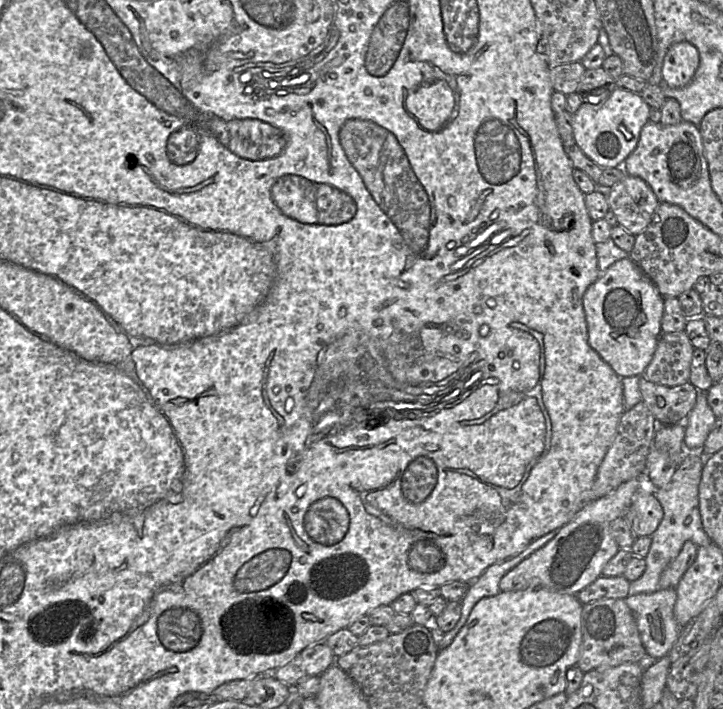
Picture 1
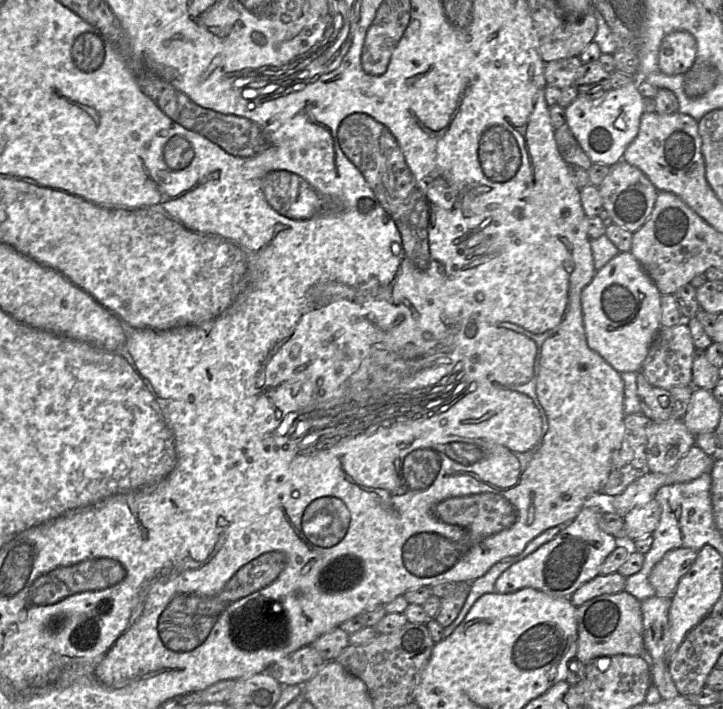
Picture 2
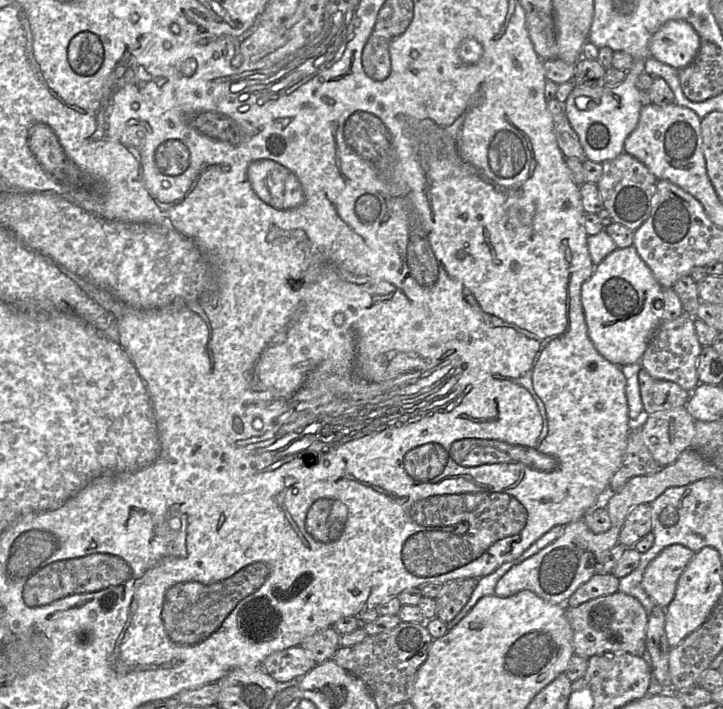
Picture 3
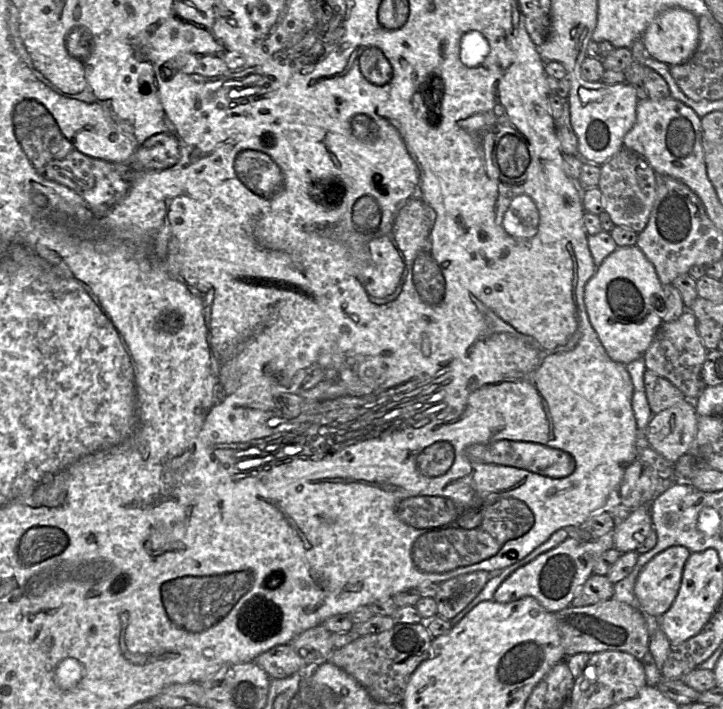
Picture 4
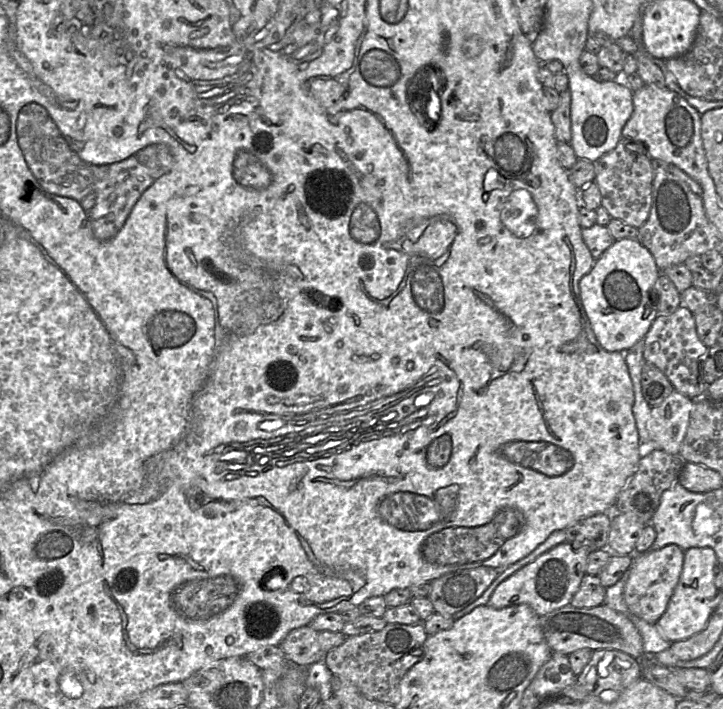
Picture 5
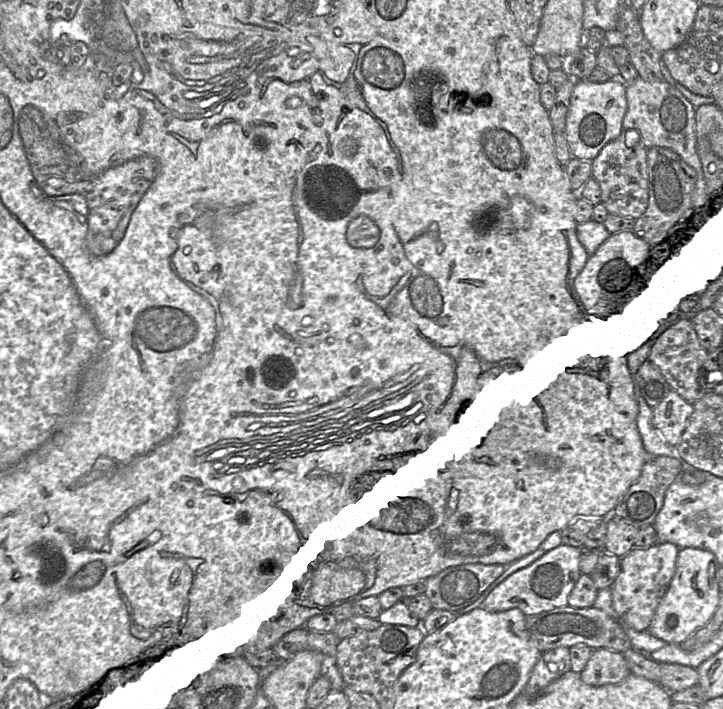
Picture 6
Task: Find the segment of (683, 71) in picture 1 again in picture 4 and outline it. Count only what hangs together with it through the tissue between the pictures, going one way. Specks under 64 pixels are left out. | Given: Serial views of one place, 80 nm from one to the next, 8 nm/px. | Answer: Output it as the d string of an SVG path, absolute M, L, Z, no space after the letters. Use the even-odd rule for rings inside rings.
M680 7L659 13L643 34L648 53L668 66L687 61L694 54L698 41L698 17Z

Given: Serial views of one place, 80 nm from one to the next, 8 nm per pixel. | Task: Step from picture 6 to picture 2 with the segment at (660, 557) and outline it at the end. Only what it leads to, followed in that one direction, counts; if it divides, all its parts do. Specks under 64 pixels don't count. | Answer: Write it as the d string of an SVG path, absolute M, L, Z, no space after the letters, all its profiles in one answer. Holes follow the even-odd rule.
M676 548L666 552L649 575L655 595L672 598L680 579L688 572L697 554L690 548Z

